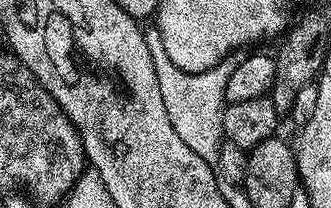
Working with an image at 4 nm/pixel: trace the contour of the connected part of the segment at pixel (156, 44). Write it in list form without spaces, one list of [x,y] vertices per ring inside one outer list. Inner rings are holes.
[[[155,30],[145,32],[147,46],[153,51],[153,61],[155,62],[155,74],[159,78],[159,90],[163,94],[163,106],[170,110],[181,108],[182,125],[193,124],[197,132],[209,132],[215,128],[215,112],[213,116],[213,104],[219,106],[225,104],[225,91],[227,90],[227,78],[231,78],[231,70],[235,70],[238,62],[236,55],[230,54],[227,59],[221,60],[211,70],[206,72],[192,73],[181,70],[167,56],[167,50],[163,50],[161,35]]]

